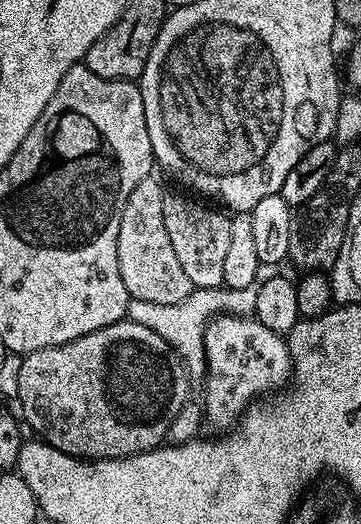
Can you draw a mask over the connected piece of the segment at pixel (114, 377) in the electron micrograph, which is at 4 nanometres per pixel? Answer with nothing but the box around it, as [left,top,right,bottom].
[16,320,191,460]

